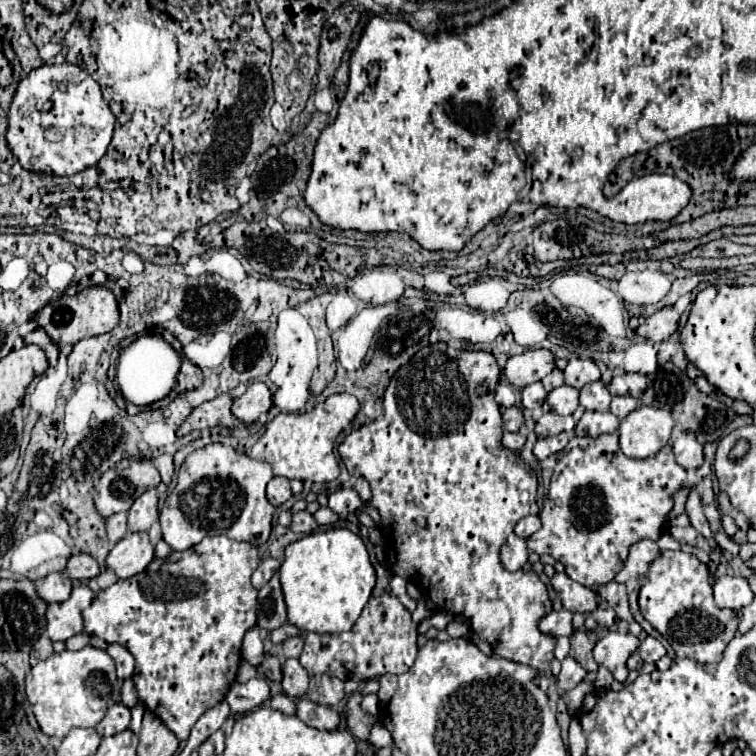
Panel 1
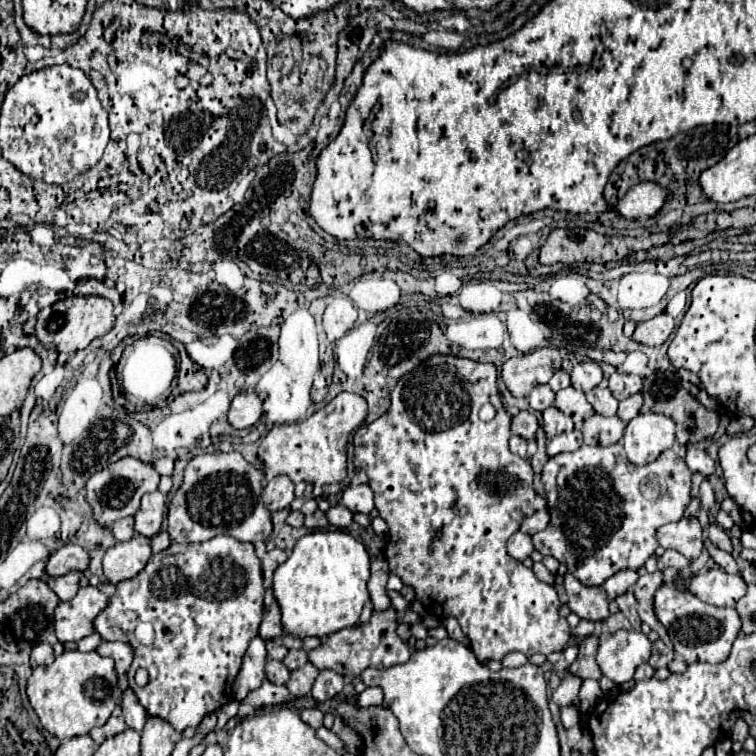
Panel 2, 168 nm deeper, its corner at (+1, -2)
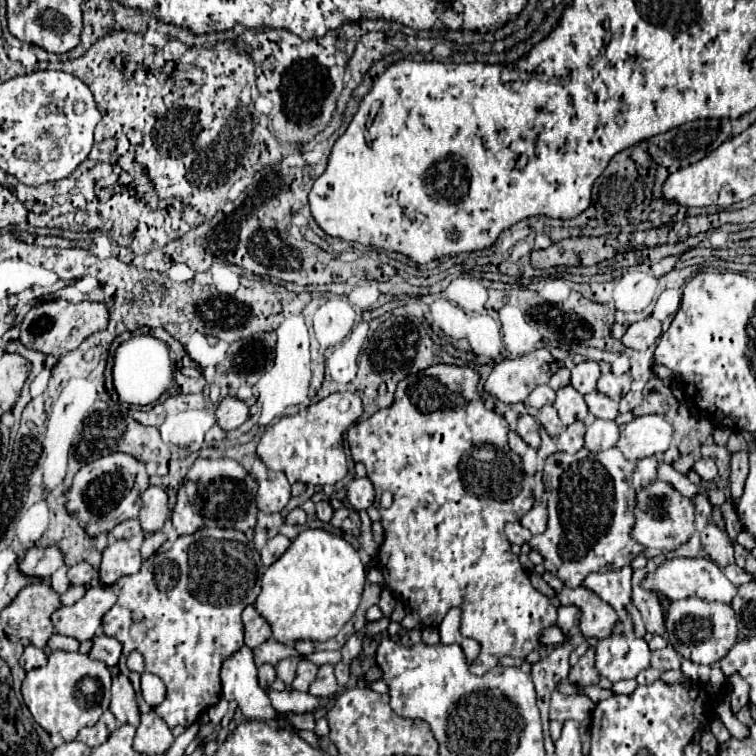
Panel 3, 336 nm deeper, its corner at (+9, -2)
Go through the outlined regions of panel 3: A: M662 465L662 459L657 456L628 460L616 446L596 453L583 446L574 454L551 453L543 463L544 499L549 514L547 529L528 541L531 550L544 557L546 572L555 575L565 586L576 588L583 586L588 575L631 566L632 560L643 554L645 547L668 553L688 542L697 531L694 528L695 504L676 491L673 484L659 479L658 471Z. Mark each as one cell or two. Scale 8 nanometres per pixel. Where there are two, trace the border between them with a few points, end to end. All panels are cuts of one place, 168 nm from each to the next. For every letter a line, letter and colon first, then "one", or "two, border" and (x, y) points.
A: two, border (660, 479), (637, 494), (632, 511), (635, 523), (630, 533), (644, 547)

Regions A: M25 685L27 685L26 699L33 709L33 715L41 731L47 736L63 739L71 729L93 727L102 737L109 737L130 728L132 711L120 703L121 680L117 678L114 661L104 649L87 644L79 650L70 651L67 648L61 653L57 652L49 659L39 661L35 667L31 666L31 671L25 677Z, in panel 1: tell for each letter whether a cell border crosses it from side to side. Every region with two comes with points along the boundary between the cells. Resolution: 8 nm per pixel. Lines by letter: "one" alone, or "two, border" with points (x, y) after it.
A: two, border (119, 703), (115, 702), (93, 727)

